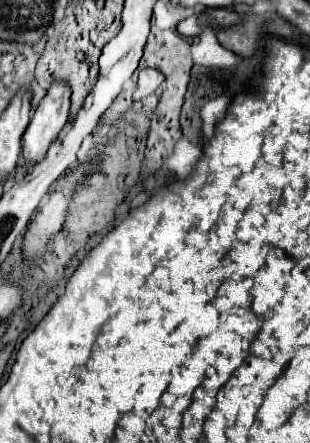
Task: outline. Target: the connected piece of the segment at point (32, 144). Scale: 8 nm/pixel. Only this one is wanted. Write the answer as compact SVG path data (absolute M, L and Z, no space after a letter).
M54 83L40 101L34 117L22 137L22 157L30 167L36 167L58 139L62 127L68 123L70 91L66 83Z

